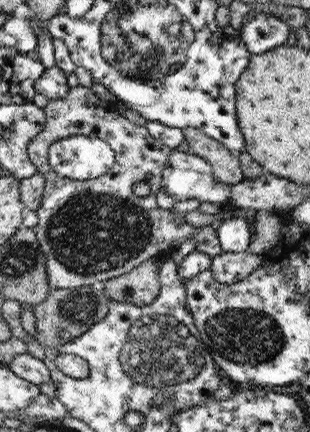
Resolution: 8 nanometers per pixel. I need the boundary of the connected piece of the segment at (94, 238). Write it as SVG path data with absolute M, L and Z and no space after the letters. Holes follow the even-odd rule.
M80 85L70 88L67 95L61 99L49 100L44 107L44 112L46 126L29 142L27 153L31 158L31 163L35 165L36 172L41 173L45 179L43 200L36 212L38 222L34 230L40 249L47 258L49 285L57 289L77 289L84 285L100 285L107 280L112 280L113 277L131 272L138 265L152 260L158 253L169 249L177 250L189 238L195 240L196 251L213 258L222 254L223 249L217 241L214 225L191 227L185 223L183 216L173 214L173 211L163 211L157 207L155 197L162 187L162 171L173 149L156 140L146 127L133 124L119 114L113 103L102 100L91 88ZM77 134L103 140L111 146L115 152L115 162L109 172L96 179L81 181L62 177L52 169L48 159L48 149L57 140ZM143 180L150 185L150 194L148 197L139 198L134 195L133 188L136 183Z

